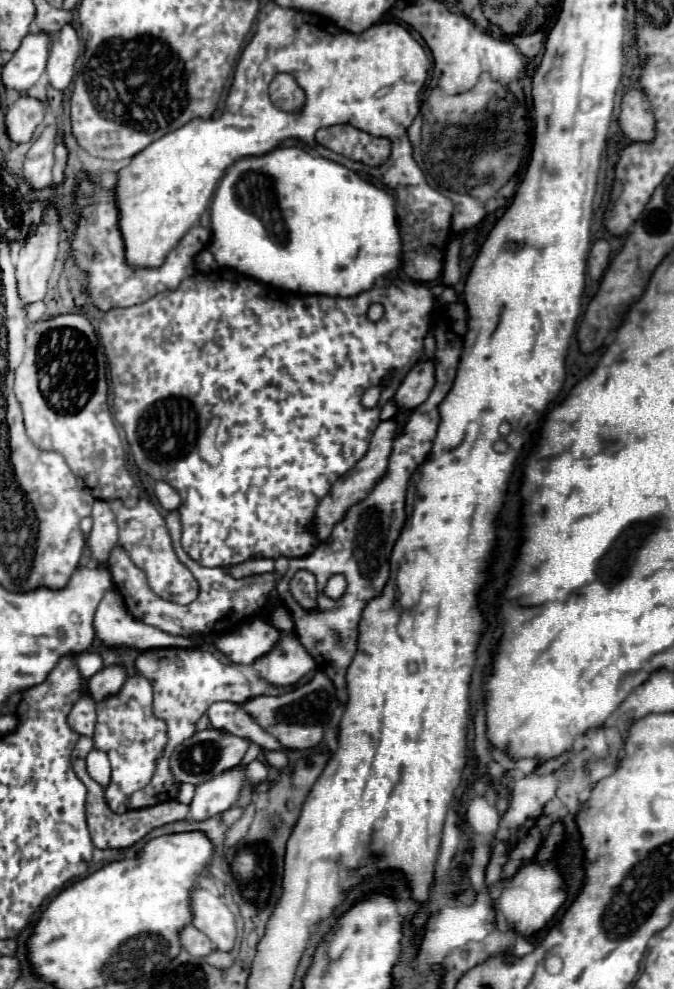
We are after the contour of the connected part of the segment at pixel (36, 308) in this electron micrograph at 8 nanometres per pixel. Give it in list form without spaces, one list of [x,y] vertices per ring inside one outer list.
[[[37,301],[37,303],[31,303],[31,305],[27,307],[27,317],[29,317],[31,321],[41,319],[45,313],[47,313],[47,305],[45,305],[45,301]]]

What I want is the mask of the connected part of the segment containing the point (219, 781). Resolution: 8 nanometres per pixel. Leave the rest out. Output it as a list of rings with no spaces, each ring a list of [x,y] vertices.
[[[237,765],[231,771],[223,771],[223,775],[215,775],[215,779],[197,785],[187,819],[203,821],[227,811],[233,803],[237,803],[239,793],[245,787],[245,779],[247,767]]]

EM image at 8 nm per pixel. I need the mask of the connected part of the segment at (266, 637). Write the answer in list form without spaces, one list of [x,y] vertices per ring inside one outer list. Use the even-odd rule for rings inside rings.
[[[257,615],[245,621],[241,627],[227,635],[217,635],[217,649],[237,665],[251,665],[261,655],[269,653],[279,641],[281,633],[271,627],[265,615]]]

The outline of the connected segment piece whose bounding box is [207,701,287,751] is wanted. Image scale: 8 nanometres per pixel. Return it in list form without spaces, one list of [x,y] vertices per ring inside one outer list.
[[[229,701],[213,703],[207,713],[211,719],[211,727],[215,727],[215,729],[245,737],[245,739],[261,745],[267,751],[287,751],[273,735],[263,731],[255,723],[255,719],[237,703],[229,703]]]

